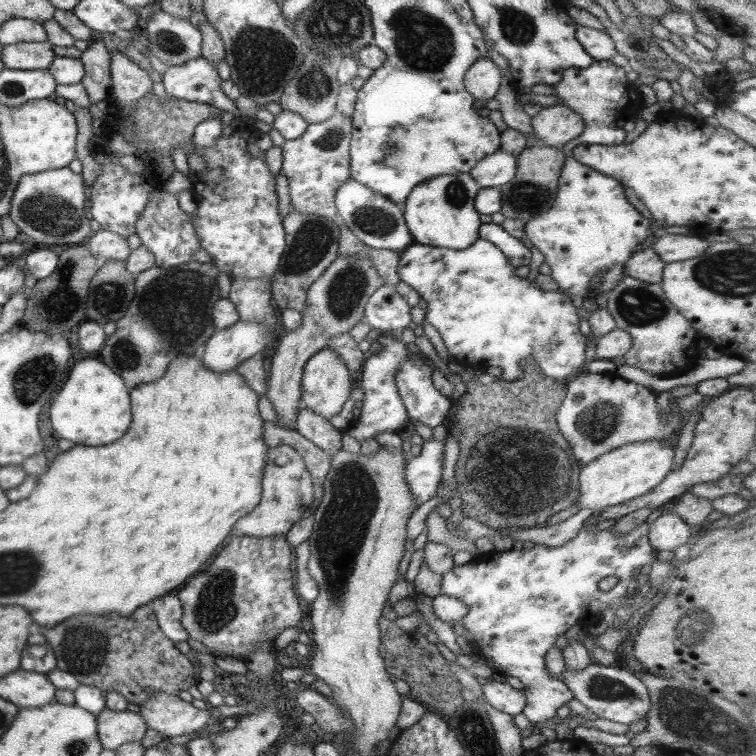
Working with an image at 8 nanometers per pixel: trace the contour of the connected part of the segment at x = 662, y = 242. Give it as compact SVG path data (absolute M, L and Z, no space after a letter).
M662 233L652 248L665 262L680 262L700 256L710 245L711 237Z

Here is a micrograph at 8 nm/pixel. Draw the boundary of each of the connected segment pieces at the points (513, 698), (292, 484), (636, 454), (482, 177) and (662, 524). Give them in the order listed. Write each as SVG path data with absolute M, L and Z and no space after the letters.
M488 680L482 682L481 690L490 705L512 717L520 714L527 704L524 691L516 691L509 683Z
M285 443L280 446L269 447L269 455L267 465L264 468L262 479L262 500L259 505L248 515L242 519L238 519L238 522L232 527L233 537L277 537L285 535L294 523L297 523L308 510L309 505L315 500L314 496L314 483L311 474L307 471L307 466L303 461L301 454L292 446L288 446Z
M646 440L634 442L601 454L592 462L585 464L579 474L579 495L575 504L580 510L589 510L596 516L609 506L624 504L633 498L650 492L660 481L674 469L674 442Z
M502 150L483 158L469 172L479 188L499 188L510 182L517 171L517 158Z
M672 513L659 516L649 525L649 541L655 550L674 551L687 542L692 534L690 525Z

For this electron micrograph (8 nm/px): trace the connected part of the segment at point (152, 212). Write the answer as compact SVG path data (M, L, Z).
M158 189L153 194L153 197L149 198L149 201L145 204L144 210L137 218L135 227L135 233L140 237L141 244L146 246L146 248L154 254L157 266L160 267L178 267L185 262L192 260L191 258L194 252L201 247L193 227L193 222L191 221L191 215L180 209L177 198L172 193L164 190Z

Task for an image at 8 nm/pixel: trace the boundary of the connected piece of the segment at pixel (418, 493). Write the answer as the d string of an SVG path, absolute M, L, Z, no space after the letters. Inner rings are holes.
M424 441L419 456L411 456L405 468L405 477L417 500L417 508L432 498L442 484L444 464L444 441Z

